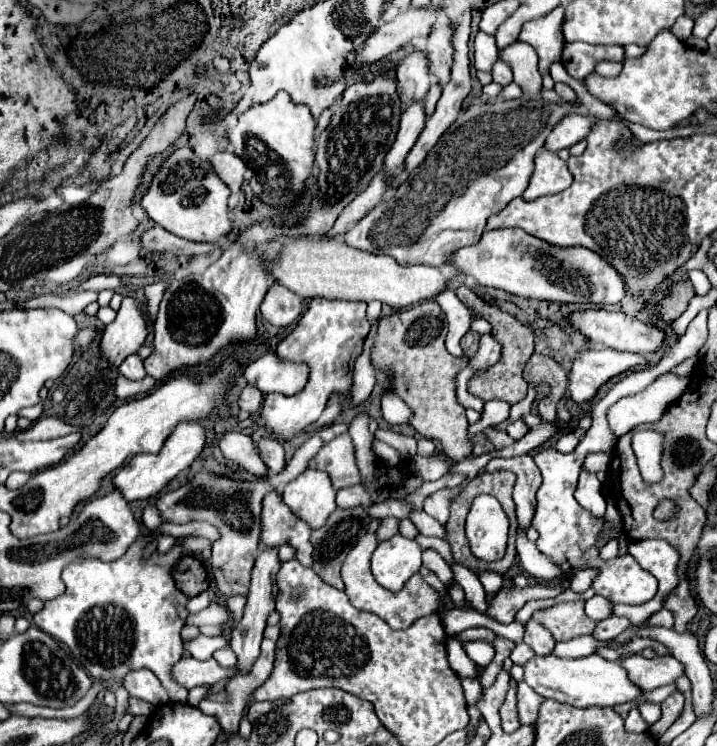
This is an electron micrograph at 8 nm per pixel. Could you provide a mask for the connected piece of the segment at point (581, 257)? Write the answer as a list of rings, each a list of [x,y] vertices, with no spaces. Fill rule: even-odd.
[[[496,229],[484,231],[476,245],[460,249],[452,257],[452,267],[484,287],[498,287],[508,293],[552,301],[552,303],[594,303],[594,305],[616,305],[626,295],[622,277],[614,273],[612,265],[606,265],[602,257],[584,247],[556,249],[522,229]]]

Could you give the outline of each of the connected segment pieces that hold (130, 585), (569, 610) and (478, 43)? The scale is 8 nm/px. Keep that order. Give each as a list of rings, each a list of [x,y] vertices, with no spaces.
[[[152,533],[140,535],[130,545],[130,549],[118,561],[112,563],[90,559],[90,561],[74,561],[74,565],[68,565],[62,573],[66,591],[56,599],[46,601],[44,609],[34,615],[34,623],[42,631],[52,635],[56,641],[64,643],[72,651],[74,659],[78,659],[78,663],[88,671],[90,677],[98,681],[122,679],[126,673],[134,669],[148,667],[162,681],[172,703],[186,703],[188,691],[182,685],[178,685],[176,679],[172,677],[172,667],[182,657],[180,629],[188,617],[188,609],[186,609],[188,597],[176,587],[172,579],[172,569],[182,559],[184,547],[180,539],[176,539],[170,551],[158,553],[154,549],[148,557],[144,557],[144,549],[150,541],[152,541]]]
[[[562,601],[546,611],[534,613],[534,619],[540,621],[546,629],[552,631],[556,641],[566,641],[578,635],[592,635],[596,621],[584,613],[584,601]]]
[[[478,31],[474,39],[474,67],[478,71],[490,71],[496,61],[496,45],[494,37]]]

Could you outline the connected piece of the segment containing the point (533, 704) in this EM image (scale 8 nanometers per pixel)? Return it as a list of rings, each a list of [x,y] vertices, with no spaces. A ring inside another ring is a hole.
[[[518,683],[518,715],[524,725],[534,725],[538,719],[538,707],[544,703],[544,697],[534,693],[526,683]]]

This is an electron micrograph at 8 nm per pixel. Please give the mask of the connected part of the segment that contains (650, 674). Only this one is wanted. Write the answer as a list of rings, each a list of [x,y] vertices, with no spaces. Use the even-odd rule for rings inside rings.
[[[632,655],[620,663],[628,671],[628,677],[644,691],[652,691],[656,687],[674,683],[680,675],[684,675],[684,665],[672,655],[652,657],[652,659],[646,659],[642,655]]]

